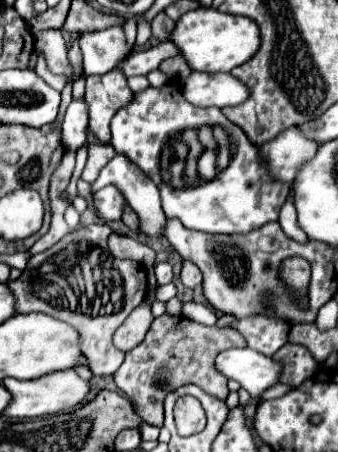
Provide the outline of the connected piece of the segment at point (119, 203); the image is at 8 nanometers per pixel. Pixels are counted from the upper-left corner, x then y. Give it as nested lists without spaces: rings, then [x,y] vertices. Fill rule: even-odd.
[[[113,184],[95,192],[95,208],[99,218],[105,222],[119,222],[125,206],[127,206],[127,200],[123,192],[119,192]]]

